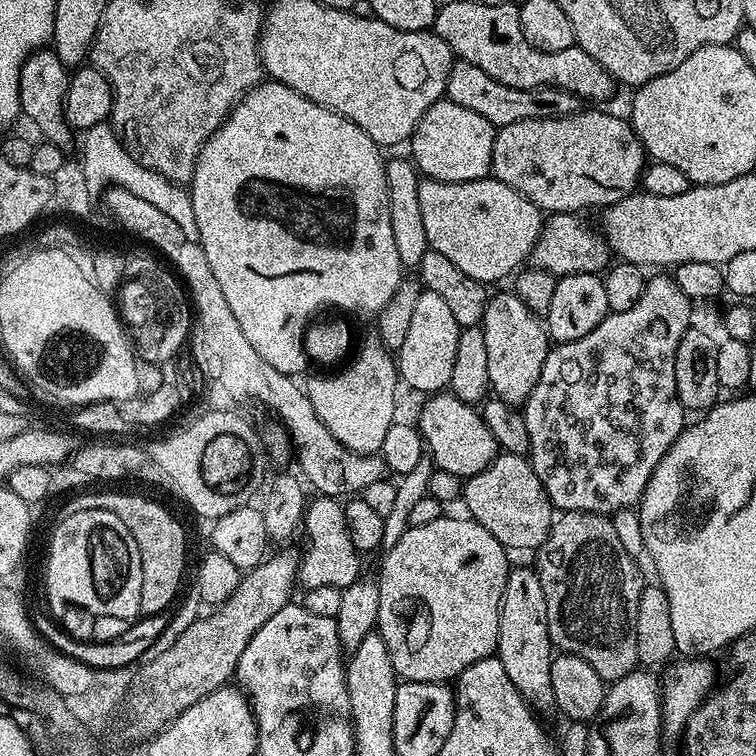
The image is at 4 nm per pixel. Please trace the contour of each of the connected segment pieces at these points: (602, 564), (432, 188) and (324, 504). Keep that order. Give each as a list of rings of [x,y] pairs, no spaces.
[[[560,512],[553,519],[552,529],[546,538],[546,542],[542,542],[540,548],[535,549],[534,567],[538,578],[542,582],[542,594],[546,594],[546,618],[548,619],[548,633],[552,639],[553,645],[560,652],[569,652],[578,658],[586,658],[586,662],[590,662],[590,666],[594,666],[594,670],[598,670],[598,674],[606,682],[622,679],[626,674],[630,674],[637,667],[638,661],[638,642],[636,641],[636,623],[638,622],[638,598],[642,587],[642,579],[640,580],[640,572],[636,569],[637,561],[626,552],[622,546],[621,539],[618,538],[617,531],[614,530],[611,519],[607,515],[598,512]]]
[[[493,176],[474,179],[470,182],[464,183],[443,183],[441,180],[430,180],[427,178],[421,179],[418,190],[418,204],[421,207],[422,226],[425,227],[429,249],[436,253],[445,255],[450,262],[453,262],[458,270],[465,271],[470,278],[474,278],[476,281],[482,281],[485,284],[491,284],[491,282],[500,280],[508,274],[510,276],[512,273],[515,273],[529,259],[533,246],[540,237],[540,233],[543,232],[544,216],[542,210],[534,206],[534,204],[530,202],[529,199],[525,198],[524,195],[518,194],[513,187],[506,186],[504,182],[497,180]]]
[[[317,495],[316,501],[307,505],[302,521],[304,548],[300,557],[298,580],[305,589],[318,586],[344,588],[360,580],[360,556],[356,553],[356,544],[352,541],[352,532],[348,529],[348,516],[339,499]]]

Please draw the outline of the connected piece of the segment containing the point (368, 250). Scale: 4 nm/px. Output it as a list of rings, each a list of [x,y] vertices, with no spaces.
[[[261,82],[244,93],[244,97],[232,107],[228,117],[224,119],[224,125],[200,148],[192,175],[190,195],[194,206],[194,222],[198,222],[199,241],[206,254],[206,262],[210,262],[210,270],[214,270],[218,286],[222,286],[222,294],[226,294],[226,306],[230,306],[235,327],[236,324],[240,327],[239,335],[250,342],[250,346],[254,346],[254,350],[258,350],[258,354],[266,358],[266,362],[270,362],[274,370],[282,374],[296,378],[304,367],[309,367],[310,361],[304,355],[304,331],[317,314],[325,310],[339,310],[344,314],[379,314],[386,302],[394,298],[394,290],[398,290],[402,279],[402,265],[394,243],[394,230],[390,226],[390,198],[384,169],[386,160],[385,157],[380,157],[380,152],[381,145],[375,144],[370,134],[350,122],[350,118],[318,102],[310,102],[310,98],[290,90],[290,86],[275,82]]]

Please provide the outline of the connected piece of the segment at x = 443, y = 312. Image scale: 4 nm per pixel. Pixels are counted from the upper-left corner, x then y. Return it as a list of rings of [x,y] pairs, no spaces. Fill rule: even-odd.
[[[421,291],[418,303],[414,305],[414,315],[410,321],[410,330],[406,333],[406,342],[402,342],[398,353],[398,376],[416,392],[435,394],[449,387],[457,353],[461,327],[454,322],[454,314],[446,306],[446,301],[438,294]]]

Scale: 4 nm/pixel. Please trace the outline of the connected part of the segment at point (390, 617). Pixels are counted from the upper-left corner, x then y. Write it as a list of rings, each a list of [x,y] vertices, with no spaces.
[[[445,514],[434,522],[426,522],[426,526],[410,526],[402,538],[383,553],[384,561],[378,576],[380,605],[376,623],[401,681],[452,682],[466,666],[474,666],[474,662],[496,651],[502,594],[510,571],[509,553],[486,526],[471,518],[463,519]]]

